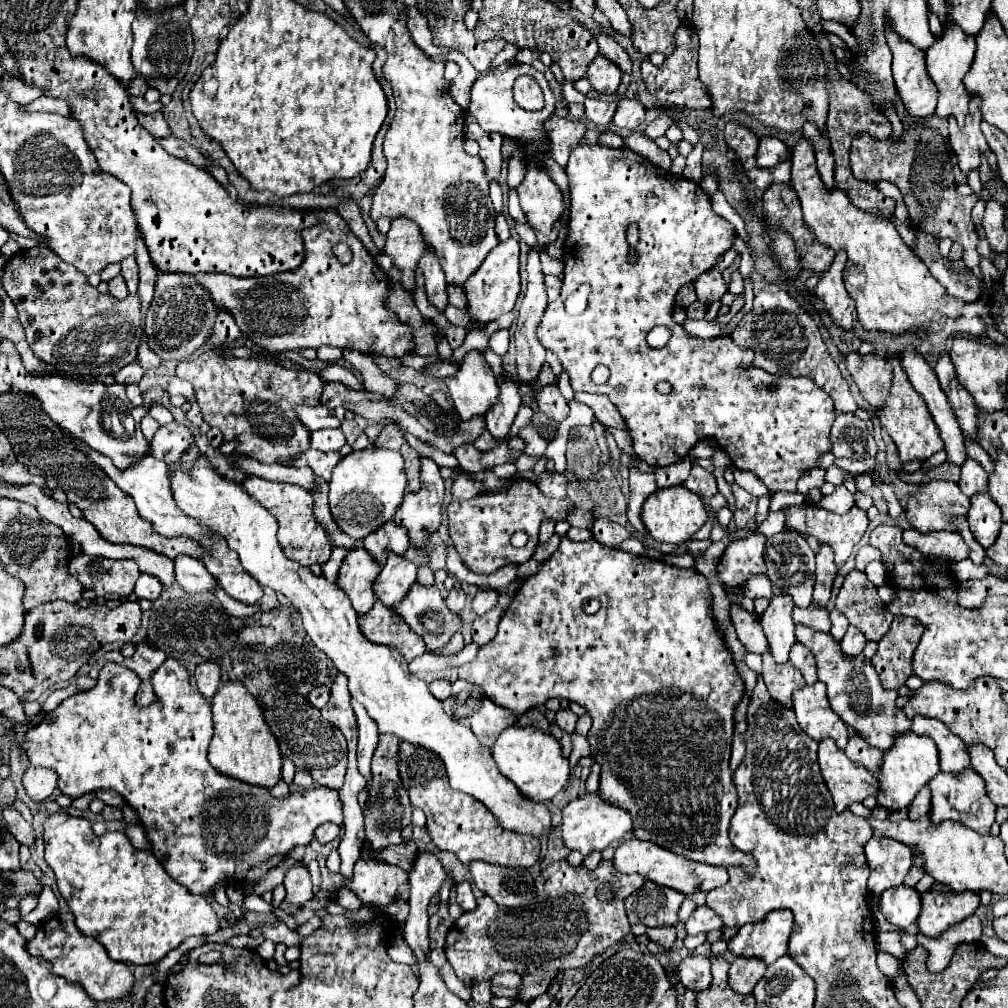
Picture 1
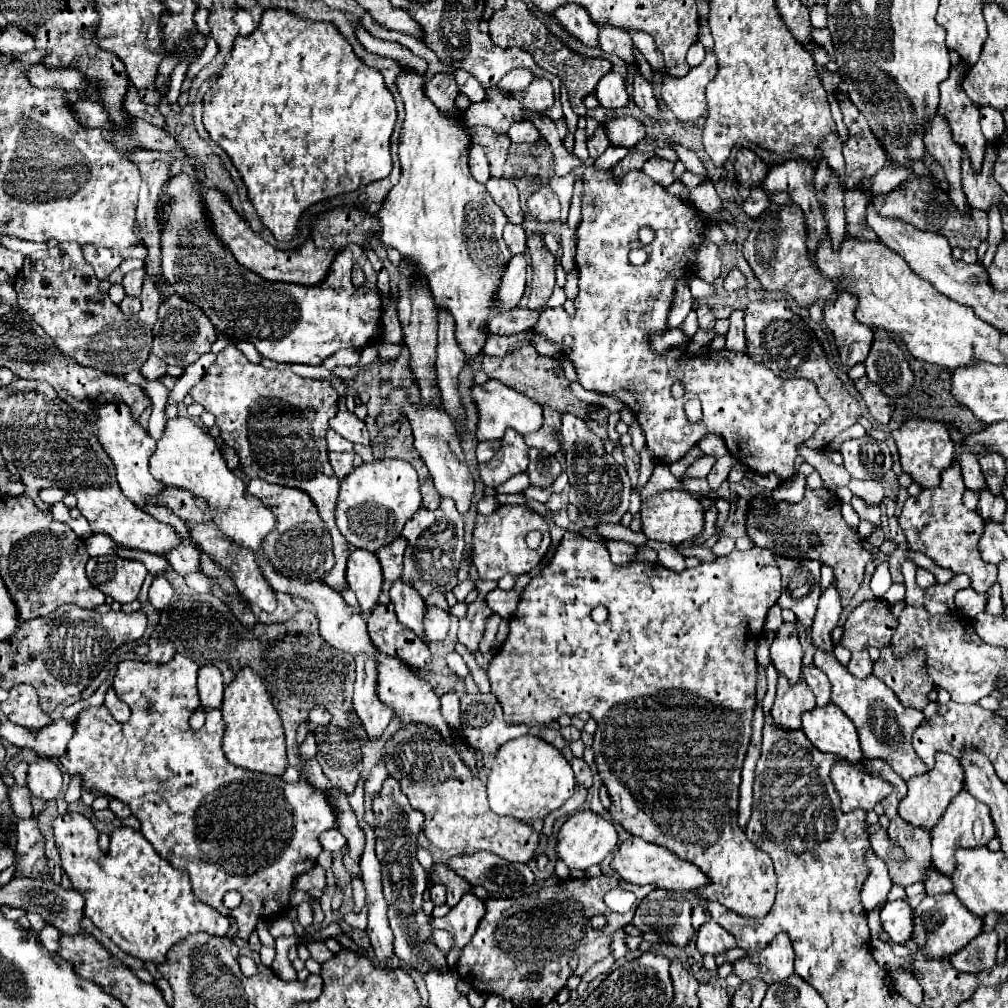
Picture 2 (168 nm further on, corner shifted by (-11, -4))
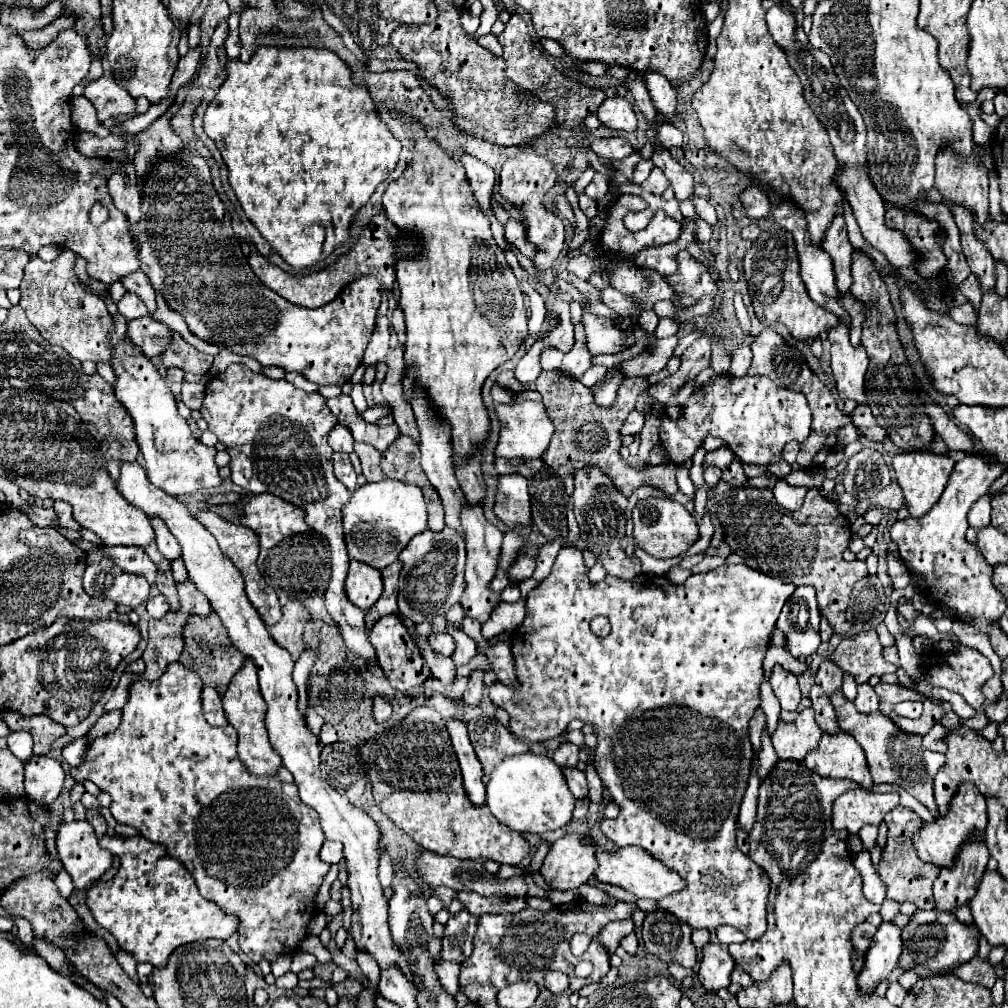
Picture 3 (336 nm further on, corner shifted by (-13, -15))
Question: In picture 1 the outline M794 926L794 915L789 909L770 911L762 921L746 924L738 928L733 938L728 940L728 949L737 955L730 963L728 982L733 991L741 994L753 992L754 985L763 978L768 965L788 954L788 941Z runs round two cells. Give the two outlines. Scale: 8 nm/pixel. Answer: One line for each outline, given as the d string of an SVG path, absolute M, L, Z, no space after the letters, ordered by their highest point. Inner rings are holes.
M776 909L770 911L762 921L746 924L738 928L733 938L728 940L728 949L734 955L742 957L757 957L764 964L771 965L779 957L788 954L788 941L794 926L794 915L789 909Z
M735 957L728 971L728 982L731 989L741 994L752 993L754 985L763 978L767 967L768 965L757 957Z

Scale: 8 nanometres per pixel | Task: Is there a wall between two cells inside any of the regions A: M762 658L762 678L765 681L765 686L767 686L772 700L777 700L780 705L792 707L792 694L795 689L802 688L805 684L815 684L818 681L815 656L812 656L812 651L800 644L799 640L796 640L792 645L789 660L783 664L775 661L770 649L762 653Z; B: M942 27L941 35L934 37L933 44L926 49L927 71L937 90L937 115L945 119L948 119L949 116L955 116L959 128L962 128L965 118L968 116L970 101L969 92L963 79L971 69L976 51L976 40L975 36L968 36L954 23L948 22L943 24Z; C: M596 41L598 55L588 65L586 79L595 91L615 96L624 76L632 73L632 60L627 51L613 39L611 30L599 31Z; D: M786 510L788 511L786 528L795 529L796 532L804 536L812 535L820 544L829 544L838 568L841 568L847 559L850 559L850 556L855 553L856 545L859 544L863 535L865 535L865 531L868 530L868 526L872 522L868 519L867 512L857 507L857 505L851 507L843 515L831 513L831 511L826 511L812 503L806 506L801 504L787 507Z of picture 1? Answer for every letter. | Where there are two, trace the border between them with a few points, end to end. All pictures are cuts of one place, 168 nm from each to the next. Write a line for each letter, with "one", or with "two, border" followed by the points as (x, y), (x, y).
A: two, border (789, 659), (799, 670), (806, 683)
B: one
C: two, border (598, 54), (602, 54), (611, 60), (623, 76)
D: one

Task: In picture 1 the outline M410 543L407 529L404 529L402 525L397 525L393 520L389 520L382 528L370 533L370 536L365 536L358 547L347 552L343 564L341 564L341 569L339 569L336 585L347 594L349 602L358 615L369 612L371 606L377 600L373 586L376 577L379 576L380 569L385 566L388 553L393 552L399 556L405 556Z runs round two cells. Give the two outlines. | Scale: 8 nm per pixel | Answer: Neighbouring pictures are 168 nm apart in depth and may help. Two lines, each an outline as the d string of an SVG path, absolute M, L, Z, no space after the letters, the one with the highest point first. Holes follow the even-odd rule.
M393 520L387 521L382 528L379 528L370 536L365 536L360 541L361 546L375 557L376 564L385 566L388 553L393 552L399 556L405 556L405 552L410 544L409 534L407 529L402 525L397 525Z
M361 544L344 557L336 579L336 585L347 594L349 602L358 615L369 612L377 600L373 589L379 576L381 564Z

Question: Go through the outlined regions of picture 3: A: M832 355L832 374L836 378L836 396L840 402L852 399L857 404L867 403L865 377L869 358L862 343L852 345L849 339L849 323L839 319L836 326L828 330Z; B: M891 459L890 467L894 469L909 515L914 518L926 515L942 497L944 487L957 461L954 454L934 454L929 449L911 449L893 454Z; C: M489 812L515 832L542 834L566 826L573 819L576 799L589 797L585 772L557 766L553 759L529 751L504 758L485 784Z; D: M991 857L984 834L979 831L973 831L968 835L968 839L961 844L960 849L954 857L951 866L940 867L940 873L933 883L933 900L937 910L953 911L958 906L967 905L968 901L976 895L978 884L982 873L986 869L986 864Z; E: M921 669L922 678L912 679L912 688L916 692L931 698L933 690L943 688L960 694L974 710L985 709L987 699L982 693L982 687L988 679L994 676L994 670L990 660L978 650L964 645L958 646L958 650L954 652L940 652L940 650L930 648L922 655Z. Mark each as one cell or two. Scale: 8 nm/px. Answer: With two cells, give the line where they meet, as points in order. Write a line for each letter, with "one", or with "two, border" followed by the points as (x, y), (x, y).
A: one
B: one
C: two, border (561, 767), (563, 778), (569, 790), (576, 798)
D: one
E: one

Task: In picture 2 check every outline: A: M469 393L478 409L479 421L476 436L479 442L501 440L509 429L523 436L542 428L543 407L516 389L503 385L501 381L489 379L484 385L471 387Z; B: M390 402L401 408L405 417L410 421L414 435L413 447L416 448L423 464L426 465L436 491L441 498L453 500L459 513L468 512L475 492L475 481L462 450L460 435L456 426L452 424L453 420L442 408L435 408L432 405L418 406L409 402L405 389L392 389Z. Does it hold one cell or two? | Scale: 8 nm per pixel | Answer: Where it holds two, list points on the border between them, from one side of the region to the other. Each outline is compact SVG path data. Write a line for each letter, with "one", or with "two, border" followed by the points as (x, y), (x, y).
A: one
B: one

